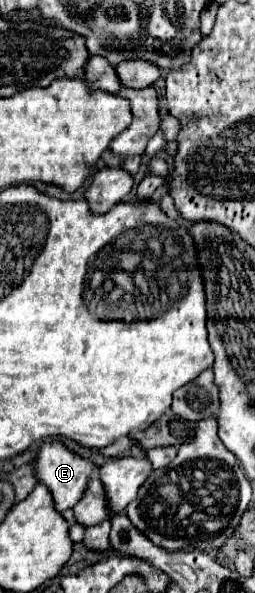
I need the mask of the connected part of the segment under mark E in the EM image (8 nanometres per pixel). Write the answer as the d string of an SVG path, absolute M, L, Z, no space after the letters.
M52 441L52 443L40 445L38 459L36 459L36 475L52 491L58 511L68 511L80 501L80 495L84 495L84 487L88 487L88 479L92 479L92 475L96 471L98 471L96 463L76 455L62 441Z

